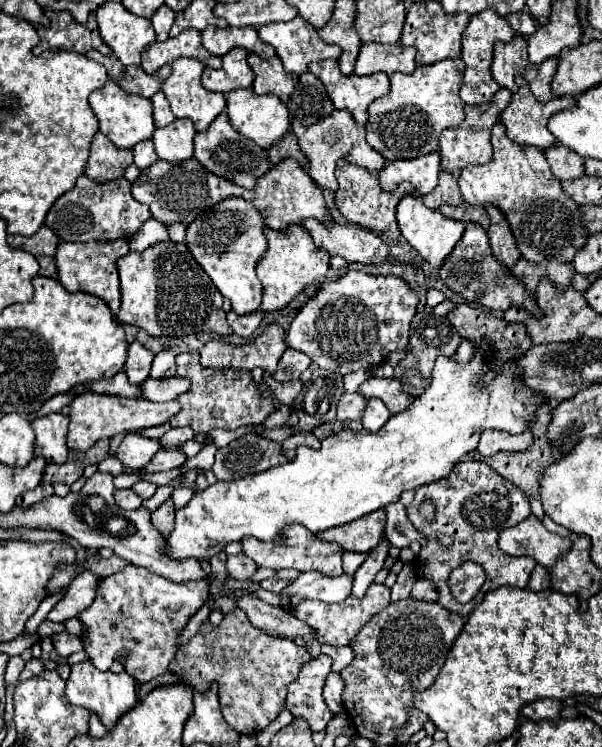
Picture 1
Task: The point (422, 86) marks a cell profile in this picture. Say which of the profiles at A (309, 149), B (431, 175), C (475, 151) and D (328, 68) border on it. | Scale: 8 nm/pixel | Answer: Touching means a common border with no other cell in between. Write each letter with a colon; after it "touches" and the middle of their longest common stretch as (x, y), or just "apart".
A: touches (372, 146)
B: touches (412, 158)
C: touches (450, 127)
D: touches (378, 98)

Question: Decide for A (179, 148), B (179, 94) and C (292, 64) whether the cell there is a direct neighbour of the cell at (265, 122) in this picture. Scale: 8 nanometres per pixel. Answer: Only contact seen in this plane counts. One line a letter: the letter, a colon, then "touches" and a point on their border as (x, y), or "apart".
A: apart
B: touches (225, 102)
C: apart

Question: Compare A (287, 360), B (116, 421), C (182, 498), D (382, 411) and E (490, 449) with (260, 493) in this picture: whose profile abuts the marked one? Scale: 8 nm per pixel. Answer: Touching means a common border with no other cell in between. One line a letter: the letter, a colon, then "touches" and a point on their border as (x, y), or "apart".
A: apart
B: apart
C: touches (187, 502)
D: touches (380, 428)
E: touches (499, 429)

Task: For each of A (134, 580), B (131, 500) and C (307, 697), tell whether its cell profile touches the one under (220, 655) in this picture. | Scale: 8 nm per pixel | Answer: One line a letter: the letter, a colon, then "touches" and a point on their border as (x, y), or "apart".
A: touches (171, 660)
B: apart
C: touches (293, 680)

